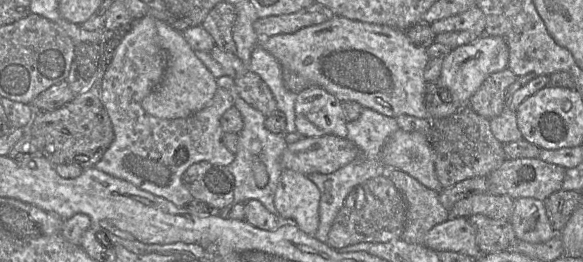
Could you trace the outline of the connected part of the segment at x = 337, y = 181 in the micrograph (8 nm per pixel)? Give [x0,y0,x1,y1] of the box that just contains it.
[306,108,400,243]

